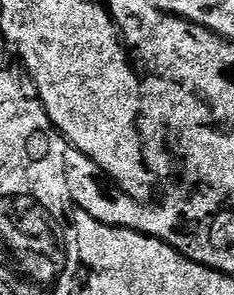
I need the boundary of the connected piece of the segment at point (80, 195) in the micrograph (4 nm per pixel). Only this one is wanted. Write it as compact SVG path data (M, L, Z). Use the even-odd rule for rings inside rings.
M68 146L64 150L64 158L68 193L76 208L84 216L91 216L107 226L123 227L159 238L171 247L177 248L177 243L173 244L173 215L179 215L179 211L192 209L192 197L189 193L184 194L183 199L167 201L164 205L155 205L156 202L153 201L130 197L118 185L112 183L105 172L83 152Z

